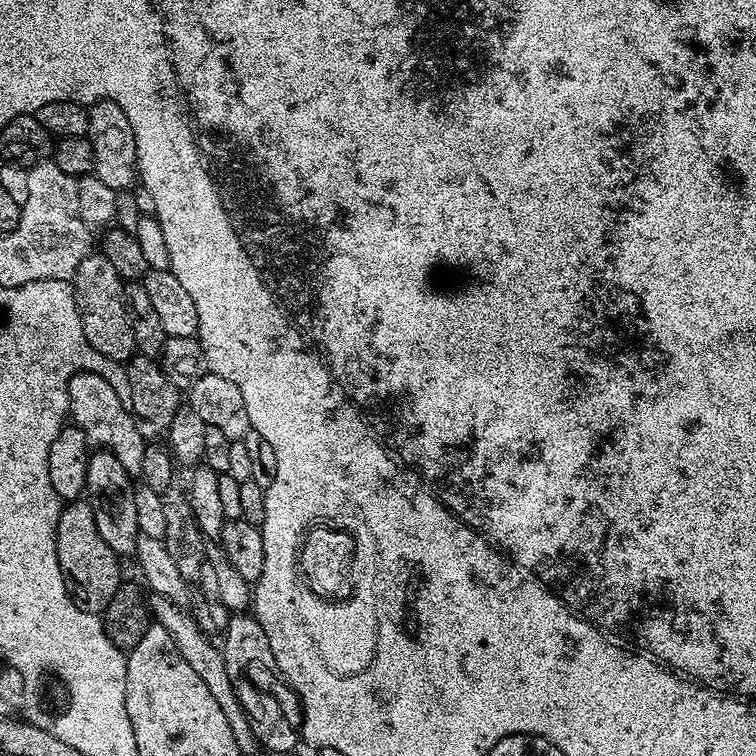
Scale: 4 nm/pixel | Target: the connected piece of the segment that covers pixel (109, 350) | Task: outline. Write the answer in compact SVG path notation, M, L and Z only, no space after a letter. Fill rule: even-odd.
M99 250L93 251L82 258L82 262L78 262L78 270L72 275L70 283L76 292L78 314L82 318L82 330L89 346L111 360L131 360L136 352L136 339L128 317L126 284L121 280L118 270L114 270L110 258L106 258Z

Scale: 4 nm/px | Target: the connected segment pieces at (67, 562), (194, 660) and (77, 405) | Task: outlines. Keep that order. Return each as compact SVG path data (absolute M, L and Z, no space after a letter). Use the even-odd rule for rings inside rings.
M87 499L73 500L61 507L56 531L56 549L58 566L62 566L64 581L68 584L72 599L88 612L103 613L110 598L114 598L114 590L118 590L122 582L122 560L116 555L116 551L102 540L102 534L98 534L94 510Z
M156 594L151 597L150 612L154 617L155 623L162 625L172 635L178 650L182 654L182 658L186 658L186 662L190 662L190 667L198 673L198 678L202 678L202 682L206 682L210 694L214 694L214 702L218 702L218 706L222 706L222 714L226 714L226 722L230 722L230 730L234 730L234 738L238 742L240 749L245 754L252 754L252 751L257 751L258 748L256 736L252 732L248 715L245 714L238 702L234 686L226 674L224 653L217 645L215 648L208 641L207 634L184 611L183 607L172 604L160 595Z
M85 370L76 372L74 378L70 378L68 414L71 423L82 430L89 445L114 454L114 458L118 458L118 462L122 462L122 466L128 471L129 476L139 477L146 437L140 433L141 425L136 417L124 405L122 398L118 398L114 386L105 376Z

